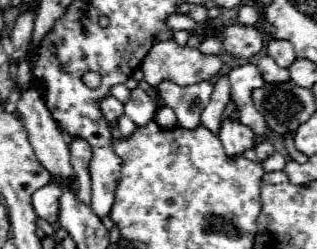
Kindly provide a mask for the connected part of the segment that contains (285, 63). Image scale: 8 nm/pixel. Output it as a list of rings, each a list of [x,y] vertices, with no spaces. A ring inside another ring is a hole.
[[[271,39],[267,43],[267,55],[273,57],[277,61],[277,65],[281,65],[281,67],[289,67],[295,61],[293,45],[289,41],[281,41],[281,39]]]

